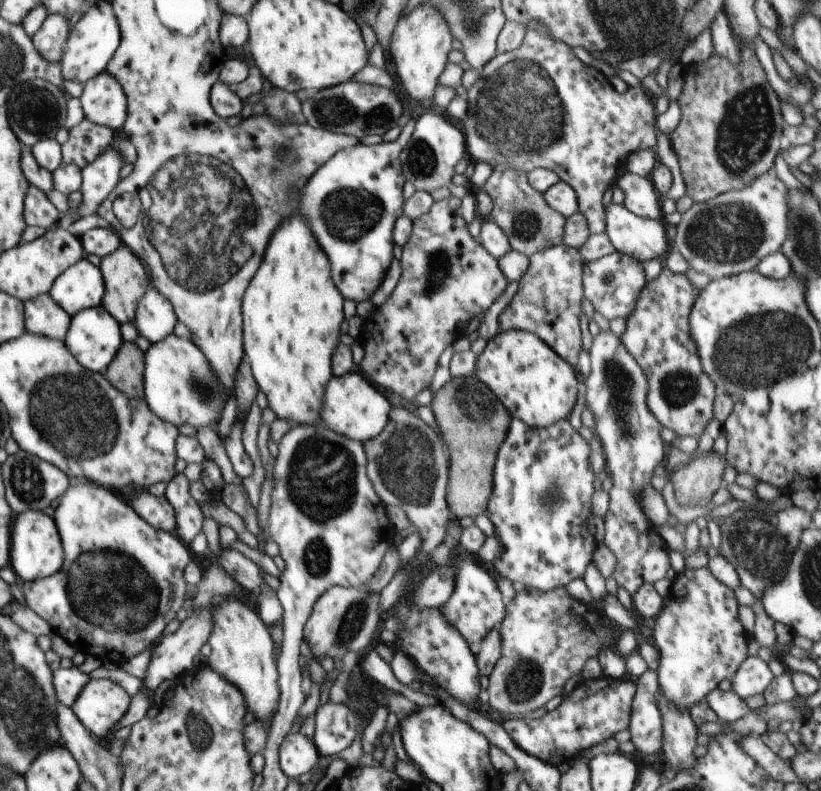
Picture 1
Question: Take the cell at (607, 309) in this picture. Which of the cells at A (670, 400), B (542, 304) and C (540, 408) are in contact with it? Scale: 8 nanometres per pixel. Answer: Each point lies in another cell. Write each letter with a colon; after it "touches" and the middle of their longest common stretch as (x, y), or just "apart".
A: touches (636, 300)
B: touches (582, 280)
C: apart

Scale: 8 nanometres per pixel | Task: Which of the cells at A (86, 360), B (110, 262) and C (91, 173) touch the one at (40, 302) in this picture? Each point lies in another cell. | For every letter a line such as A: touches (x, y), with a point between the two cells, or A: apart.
A: touches (68, 328)
B: apart
C: apart

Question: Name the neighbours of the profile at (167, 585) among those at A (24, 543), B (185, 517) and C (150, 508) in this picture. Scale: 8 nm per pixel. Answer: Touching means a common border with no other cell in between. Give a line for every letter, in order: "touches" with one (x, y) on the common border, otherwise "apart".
A: touches (62, 550)
B: touches (180, 541)
C: touches (148, 523)

